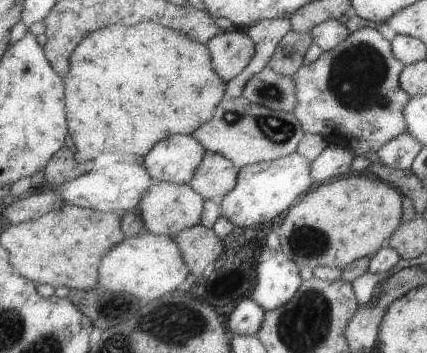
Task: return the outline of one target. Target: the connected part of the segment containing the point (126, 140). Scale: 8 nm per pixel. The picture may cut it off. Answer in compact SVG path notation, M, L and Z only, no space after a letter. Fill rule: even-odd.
M145 21L133 26L125 26L121 23L112 24L92 32L85 38L84 42L73 52L71 59L71 70L64 79L66 84L66 109L68 112L68 128L70 136L77 147L76 158L79 162L93 161L99 158L105 152L115 152L115 154L131 154L131 156L146 157L149 152L157 146L162 140L175 136L177 134L194 135L196 130L201 128L202 124L207 124L213 118L213 114L224 99L227 92L226 80L223 80L216 68L213 66L213 55L208 45L205 45L192 37L187 36L185 32L175 30L157 24L153 21Z

